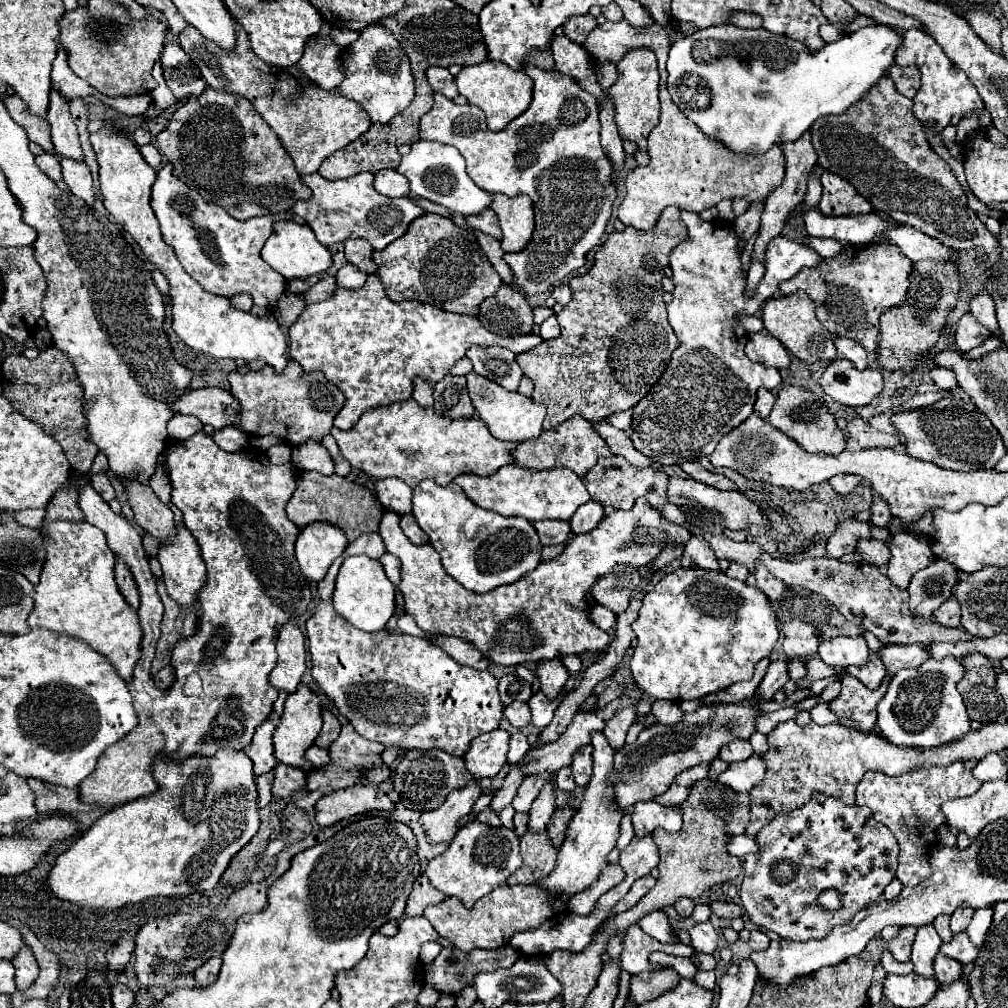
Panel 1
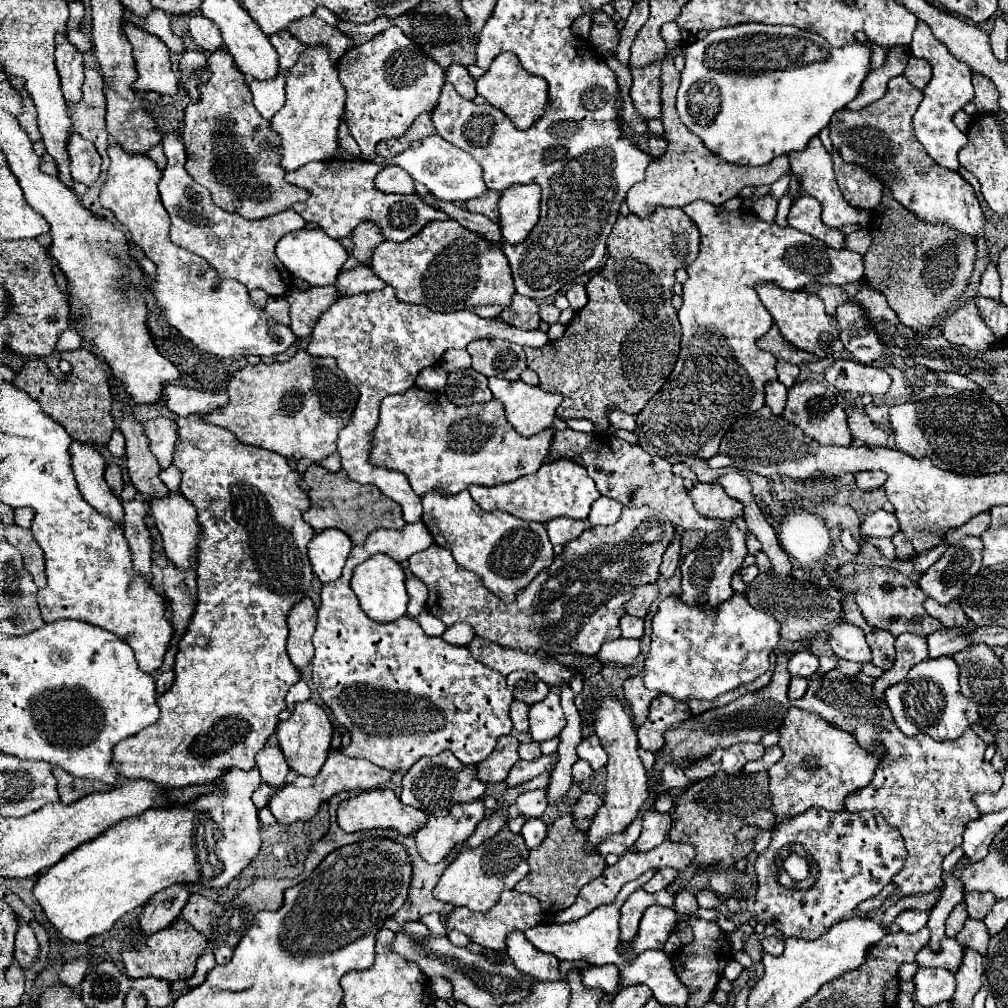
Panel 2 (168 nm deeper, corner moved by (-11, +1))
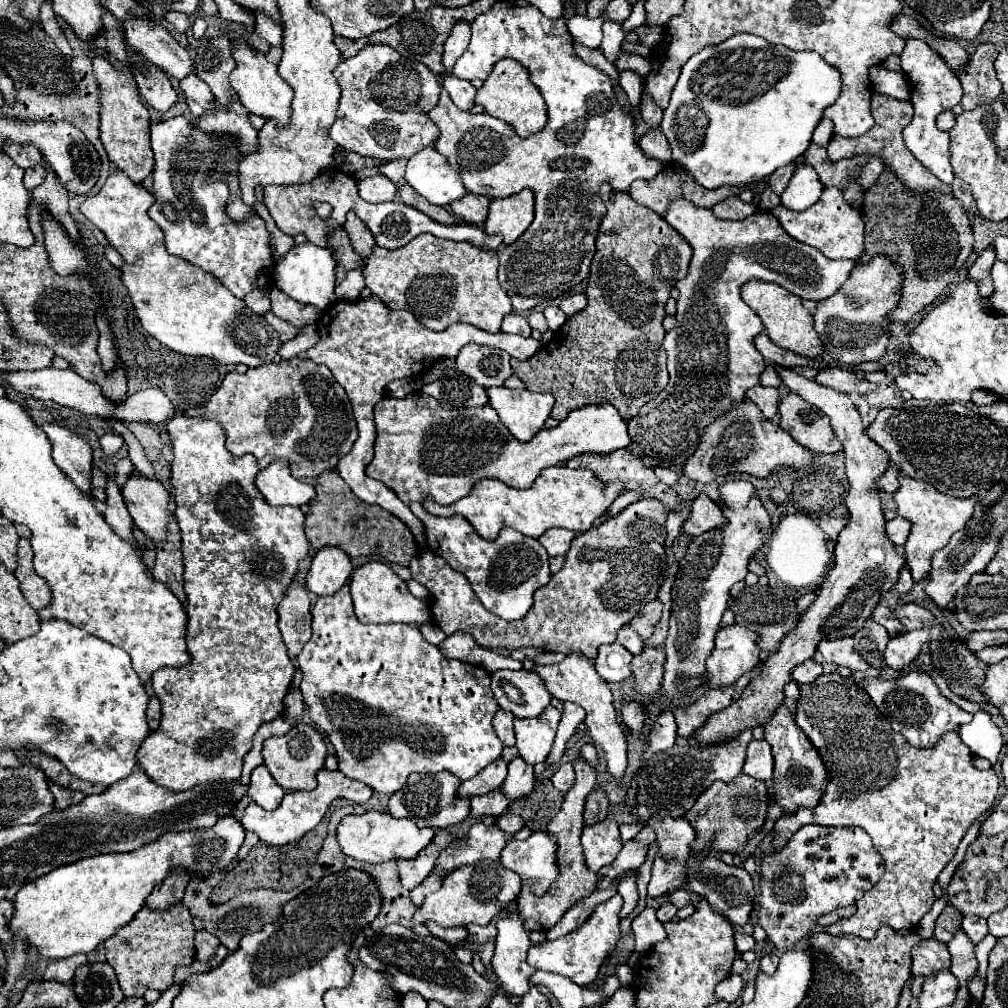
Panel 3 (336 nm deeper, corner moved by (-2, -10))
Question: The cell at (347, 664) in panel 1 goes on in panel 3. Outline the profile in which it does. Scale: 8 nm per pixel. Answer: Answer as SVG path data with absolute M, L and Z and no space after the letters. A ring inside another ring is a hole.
M348 583L340 591L336 591L334 595L318 597L318 601L312 609L312 629L314 629L314 635L310 637L310 641L304 645L304 649L300 651L300 655L296 659L298 667L302 669L302 675L304 675L302 683L300 683L300 691L302 691L304 703L308 705L312 721L328 735L330 743L334 745L336 757L338 757L338 769L344 775L366 783L368 787L372 787L378 793L392 795L398 789L402 789L402 785L406 783L406 777L410 773L450 771L460 781L466 781L466 779L472 779L486 765L490 765L492 761L496 761L500 757L504 745L500 743L500 739L492 727L492 715L496 715L496 711L500 707L498 707L498 703L490 691L490 673L484 667L470 665L470 663L464 663L458 659L446 659L436 645L430 645L428 641L424 641L424 637L416 625L362 625L354 615Z

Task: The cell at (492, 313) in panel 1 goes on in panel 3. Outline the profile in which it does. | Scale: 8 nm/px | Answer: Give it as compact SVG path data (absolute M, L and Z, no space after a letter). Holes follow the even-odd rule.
M510 313L508 317L504 317L502 321L502 331L504 333L518 333L518 335L530 335L530 325L526 321L524 315L518 315L518 313Z

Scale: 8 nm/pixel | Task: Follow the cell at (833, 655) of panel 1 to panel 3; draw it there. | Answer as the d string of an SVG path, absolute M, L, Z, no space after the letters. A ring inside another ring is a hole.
M844 637L844 639L834 639L834 641L820 641L818 643L818 651L822 653L822 657L834 665L840 667L848 667L850 671L866 671L870 665L854 651L854 641L852 637Z

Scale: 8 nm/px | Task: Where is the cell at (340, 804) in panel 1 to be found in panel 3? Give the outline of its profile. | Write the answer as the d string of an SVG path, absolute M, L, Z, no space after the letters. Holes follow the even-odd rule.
M364 811L360 815L346 815L336 829L342 851L366 863L384 863L390 859L414 859L434 837L434 829L420 829L410 819L394 819L390 813Z

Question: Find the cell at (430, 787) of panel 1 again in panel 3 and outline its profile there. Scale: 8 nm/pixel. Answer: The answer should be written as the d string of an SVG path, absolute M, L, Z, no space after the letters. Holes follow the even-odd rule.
M440 771L440 773L412 773L406 781L406 785L396 791L390 797L390 815L396 819L412 819L418 827L430 827L430 829L444 829L450 825L460 823L470 815L470 799L458 795L460 779L452 775L450 771Z

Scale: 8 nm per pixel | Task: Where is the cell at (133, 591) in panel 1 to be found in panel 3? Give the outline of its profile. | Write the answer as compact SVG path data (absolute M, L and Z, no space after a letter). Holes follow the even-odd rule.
M108 479L108 487L106 487L106 509L104 509L104 519L106 523L112 527L112 531L116 531L116 535L124 537L126 541L130 541L134 545L134 549L138 549L138 543L132 535L132 517L128 515L128 509L124 507L124 499L120 495L120 489L116 487L114 479Z

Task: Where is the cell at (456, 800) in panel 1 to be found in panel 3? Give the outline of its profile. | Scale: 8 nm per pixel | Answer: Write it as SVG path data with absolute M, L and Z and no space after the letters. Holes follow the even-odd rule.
M440 829L436 831L436 839L432 839L432 843L420 851L420 857L416 859L398 859L398 873L400 873L400 881L406 889L414 889L416 885L420 885L428 875L430 871L434 869L436 865L436 859L438 855L454 841L458 839L452 831L448 829Z

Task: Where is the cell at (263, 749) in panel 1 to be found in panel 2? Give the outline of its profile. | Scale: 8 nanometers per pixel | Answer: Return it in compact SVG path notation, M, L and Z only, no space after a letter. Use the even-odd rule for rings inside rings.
M265 746L261 752L257 752L257 768L261 770L263 782L269 786L281 788L287 782L289 766L281 756L279 746Z

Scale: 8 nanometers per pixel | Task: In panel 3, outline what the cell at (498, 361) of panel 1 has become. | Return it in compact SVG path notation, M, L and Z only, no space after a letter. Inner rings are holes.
M464 345L456 357L456 369L480 387L500 387L512 375L510 355L506 351L482 345Z

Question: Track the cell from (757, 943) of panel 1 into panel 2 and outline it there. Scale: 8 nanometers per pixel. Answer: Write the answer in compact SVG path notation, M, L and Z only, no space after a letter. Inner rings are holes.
M769 936L769 938L765 938L765 940L761 942L761 946L763 946L763 950L765 950L767 954L773 954L773 956L781 956L781 954L783 954L783 940L781 940L781 938Z

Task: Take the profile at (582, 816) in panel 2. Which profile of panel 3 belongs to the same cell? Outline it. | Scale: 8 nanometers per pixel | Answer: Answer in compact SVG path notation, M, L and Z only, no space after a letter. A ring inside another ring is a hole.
M594 789L588 797L586 797L586 805L584 805L584 823L586 825L594 825L596 817L602 823L608 817L608 799L604 795L602 789Z

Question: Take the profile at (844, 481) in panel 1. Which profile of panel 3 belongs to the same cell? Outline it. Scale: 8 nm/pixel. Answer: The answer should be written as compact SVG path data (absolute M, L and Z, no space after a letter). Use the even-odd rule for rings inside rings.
M888 469L878 481L878 491L884 491L884 493L894 493L898 489L898 469Z

